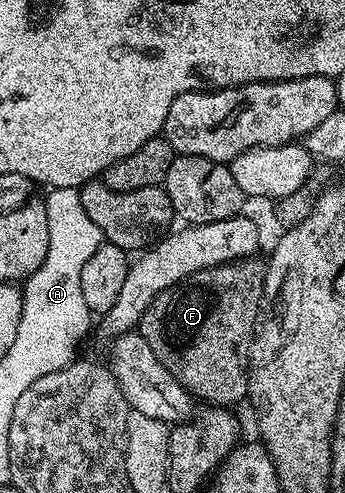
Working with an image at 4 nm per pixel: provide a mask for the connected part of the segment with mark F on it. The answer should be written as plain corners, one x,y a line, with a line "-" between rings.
259,257
227,262
214,268
194,272
181,282
163,290
140,317
138,333
154,348
154,356
186,387
193,399
201,403
235,407
235,402
248,398
248,364
252,356
252,339
262,318
264,274
266,266

